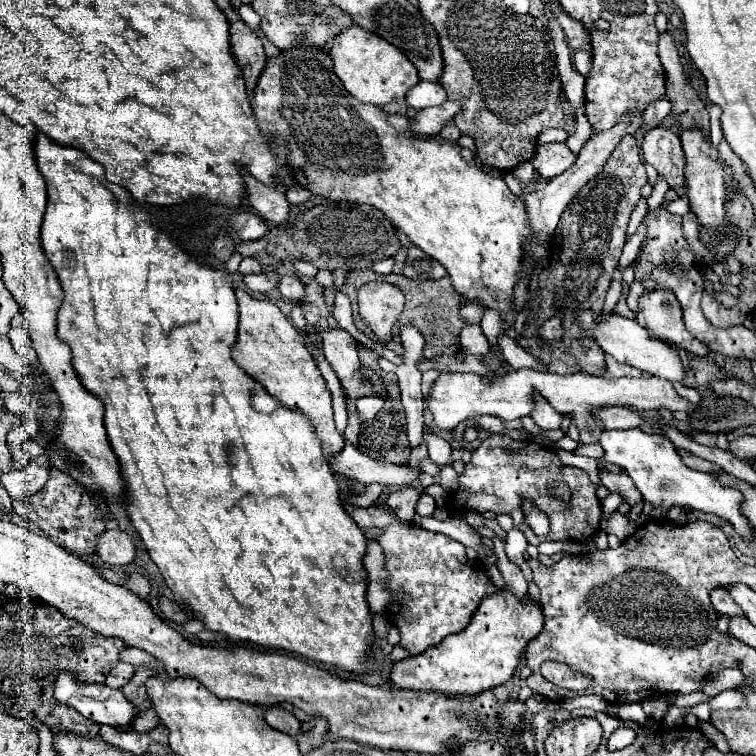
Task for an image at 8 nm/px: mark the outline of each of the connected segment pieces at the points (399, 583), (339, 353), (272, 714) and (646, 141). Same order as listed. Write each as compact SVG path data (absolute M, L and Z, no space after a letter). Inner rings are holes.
M345 504L345 510L361 530L383 530L377 541L389 572L387 588L391 590L391 602L387 604L387 614L401 634L401 646L409 654L421 654L437 646L445 636L461 632L471 622L481 600L497 592L483 568L469 566L461 542L445 534L429 532L417 524L399 522L385 508L357 508Z
M341 328L335 330L319 330L319 340L321 348L339 376L343 388L347 390L347 400L349 400L349 428L355 430L355 400L357 396L367 396L371 394L371 384L363 378L359 370L359 358L357 358L357 342L353 336Z
M269 706L269 708L265 708L263 716L279 732L287 732L289 736L297 738L297 728L301 728L301 722L291 712L287 712L283 708L277 708L277 706Z
M657 126L649 130L641 142L641 152L645 162L655 166L655 170L669 184L669 188L679 190L685 184L685 154L679 136L671 128Z

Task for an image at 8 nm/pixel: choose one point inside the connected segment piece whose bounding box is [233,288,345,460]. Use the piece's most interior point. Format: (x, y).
(269, 348)

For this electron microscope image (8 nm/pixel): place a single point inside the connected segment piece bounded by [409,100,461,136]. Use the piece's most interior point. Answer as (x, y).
(427, 122)

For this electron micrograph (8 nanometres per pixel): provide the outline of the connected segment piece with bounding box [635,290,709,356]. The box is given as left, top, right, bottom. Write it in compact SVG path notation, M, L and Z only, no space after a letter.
M651 290L639 298L639 312L635 318L651 336L675 344L677 348L693 354L707 356L709 350L683 324L683 312L673 292Z

